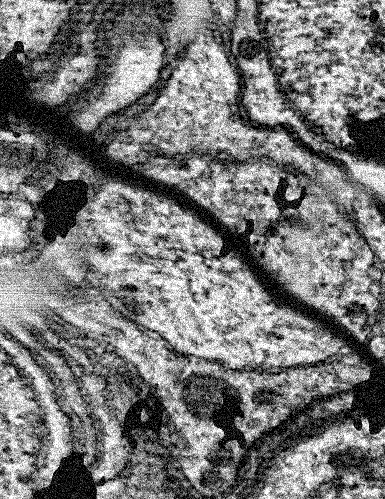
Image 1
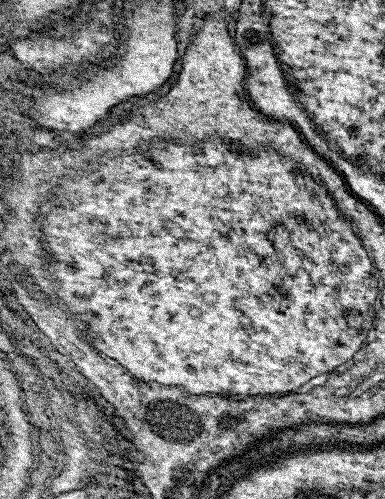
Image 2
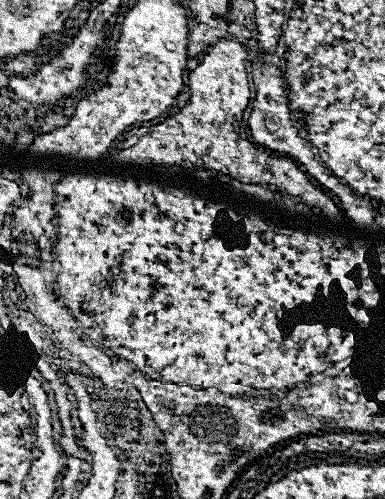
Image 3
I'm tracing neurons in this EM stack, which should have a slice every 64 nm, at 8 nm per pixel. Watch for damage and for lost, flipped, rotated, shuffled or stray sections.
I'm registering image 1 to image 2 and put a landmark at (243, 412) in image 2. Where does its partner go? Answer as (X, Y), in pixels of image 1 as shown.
(277, 384)

